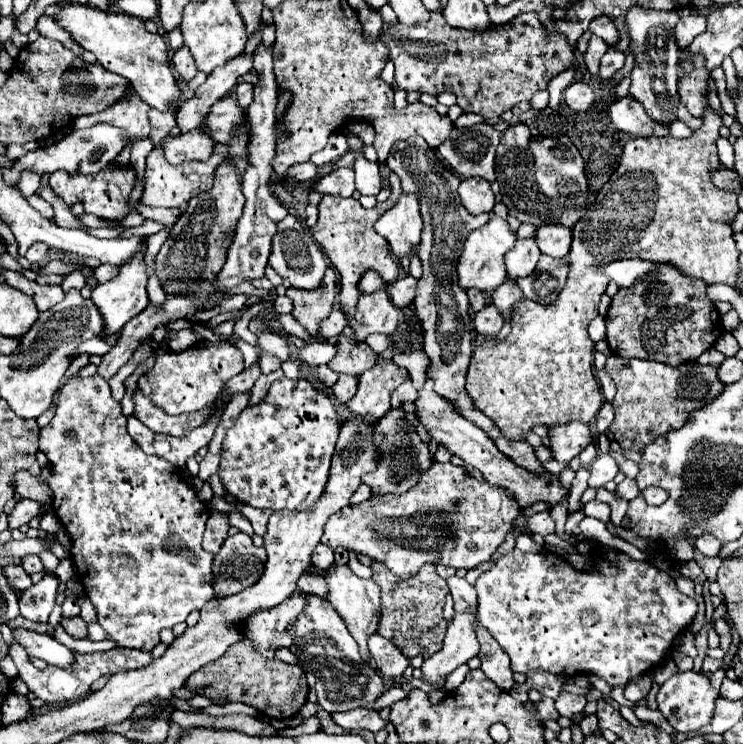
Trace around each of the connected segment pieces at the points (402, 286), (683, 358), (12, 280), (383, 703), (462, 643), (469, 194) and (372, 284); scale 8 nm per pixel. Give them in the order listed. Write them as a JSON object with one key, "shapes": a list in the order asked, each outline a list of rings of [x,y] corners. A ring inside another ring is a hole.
{"shapes":[[[[402,277],[398,281],[394,281],[392,285],[388,285],[388,295],[394,301],[396,307],[404,309],[410,305],[410,301],[414,299],[414,291],[416,291],[416,279],[414,277]]],[[[662,263],[656,283],[636,283],[636,287],[620,289],[612,297],[612,305],[606,315],[606,325],[608,325],[606,341],[610,345],[610,351],[616,355],[624,355],[624,357],[640,357],[640,359],[668,363],[674,367],[698,359],[704,351],[712,349],[714,343],[724,333],[720,313],[716,305],[708,299],[704,287],[706,287],[706,281],[688,277],[680,273],[676,267]]],[[[8,271],[8,273],[6,273],[6,279],[8,279],[8,283],[10,283],[14,289],[18,289],[18,291],[30,295],[30,297],[34,297],[36,307],[38,307],[40,313],[42,313],[42,311],[48,311],[50,307],[54,307],[56,303],[60,303],[60,301],[64,299],[64,291],[62,291],[62,287],[58,287],[58,285],[38,285],[36,281],[24,279],[24,277],[22,277],[20,273],[16,273],[16,271]]],[[[390,687],[374,705],[372,705],[372,709],[374,711],[382,711],[382,709],[388,709],[388,707],[392,707],[394,703],[398,703],[400,699],[404,699],[404,691],[402,691],[402,687]]],[[[454,613],[444,637],[444,647],[432,657],[428,657],[420,667],[424,679],[438,691],[446,691],[446,675],[450,675],[456,667],[468,663],[468,659],[478,655],[480,643],[474,633],[476,623],[476,617],[470,613]]],[[[462,179],[460,183],[460,199],[462,205],[468,209],[470,215],[480,215],[480,213],[490,213],[494,207],[494,193],[486,179]]],[[[366,271],[362,275],[362,279],[358,281],[358,289],[362,295],[370,295],[370,293],[376,293],[380,287],[386,287],[380,273],[378,271]]]]}

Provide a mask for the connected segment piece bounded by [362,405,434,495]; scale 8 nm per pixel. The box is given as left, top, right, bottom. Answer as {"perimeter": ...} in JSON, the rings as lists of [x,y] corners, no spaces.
{"perimeter":[[[398,405],[398,407],[392,407],[382,419],[376,421],[374,441],[376,441],[376,445],[380,445],[380,449],[384,453],[382,453],[382,457],[378,457],[380,465],[376,467],[376,471],[366,473],[362,477],[362,483],[366,483],[372,489],[372,495],[386,495],[386,493],[402,495],[402,493],[410,491],[434,463],[430,457],[428,443],[416,433],[414,427],[410,427],[406,423],[406,419],[408,419],[408,413],[402,409],[402,405]]]}

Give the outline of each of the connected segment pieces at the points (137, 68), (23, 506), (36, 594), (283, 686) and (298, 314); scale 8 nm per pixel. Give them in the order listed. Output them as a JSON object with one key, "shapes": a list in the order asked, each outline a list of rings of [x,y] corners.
{"shapes":[[[[80,3],[64,5],[54,13],[54,19],[82,49],[94,53],[104,69],[126,77],[138,97],[144,99],[150,107],[166,111],[170,103],[180,99],[180,89],[170,69],[168,47],[158,33],[146,31],[142,19],[126,13],[106,13]]],[[[22,499],[14,505],[12,513],[8,515],[8,529],[14,531],[20,525],[26,525],[30,519],[42,515],[42,503],[32,501],[32,499]]],[[[46,573],[40,583],[34,583],[20,593],[20,615],[28,621],[48,623],[48,617],[56,605],[58,579],[52,573]]],[[[240,641],[228,647],[228,651],[220,659],[192,673],[186,687],[198,691],[208,699],[218,701],[220,705],[230,701],[242,701],[254,707],[260,715],[266,715],[270,719],[290,719],[292,715],[296,715],[304,705],[308,693],[306,677],[300,667],[288,665],[280,659],[268,661],[260,653],[252,651],[248,643],[240,643]]],[[[330,267],[328,275],[324,277],[322,287],[316,291],[300,291],[300,289],[290,287],[286,295],[294,303],[292,317],[308,331],[308,335],[318,337],[320,323],[330,315],[336,303],[336,273]]]]}

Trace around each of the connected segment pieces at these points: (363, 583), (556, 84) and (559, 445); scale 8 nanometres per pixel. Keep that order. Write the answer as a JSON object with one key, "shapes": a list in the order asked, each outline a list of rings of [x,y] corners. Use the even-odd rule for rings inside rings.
{"shapes":[[[[330,565],[324,573],[324,579],[328,583],[328,599],[332,607],[338,611],[338,615],[344,619],[348,631],[354,635],[356,643],[360,645],[360,655],[364,661],[368,661],[368,645],[366,639],[370,633],[376,633],[378,619],[380,619],[380,589],[372,579],[360,579],[352,573],[348,565]]],[[[570,65],[566,71],[562,71],[560,75],[556,75],[550,83],[548,83],[548,93],[550,93],[550,109],[560,109],[562,103],[562,91],[568,87],[568,83],[574,81],[576,75],[576,65]]],[[[564,423],[548,429],[550,451],[556,461],[570,461],[592,441],[590,427],[584,423]]]]}

